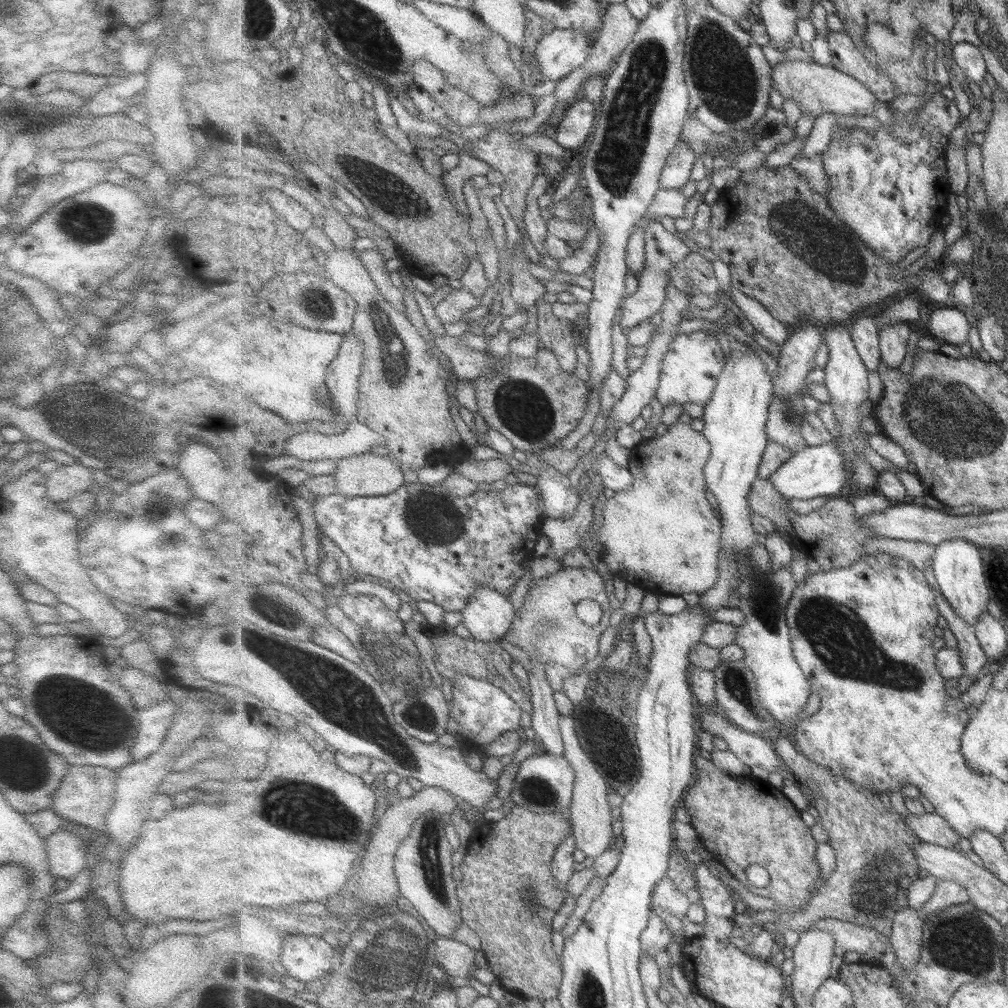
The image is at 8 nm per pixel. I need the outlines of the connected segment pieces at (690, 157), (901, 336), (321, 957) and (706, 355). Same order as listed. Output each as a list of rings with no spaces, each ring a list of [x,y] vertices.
[[[681,140],[667,159],[662,172],[661,188],[683,188],[691,180],[691,170],[697,160],[690,144]]]
[[[899,321],[880,328],[880,352],[882,363],[887,368],[899,370],[907,356],[907,346],[913,331]]]
[[[287,936],[283,944],[283,956],[281,956],[283,966],[289,972],[289,976],[310,984],[315,978],[321,978],[327,972],[337,968],[336,960],[332,959],[335,950],[331,946],[321,936]]]
[[[698,330],[688,335],[679,334],[675,341],[671,341],[663,358],[660,385],[656,392],[656,399],[661,405],[689,404],[694,402],[704,407],[716,390],[718,380],[725,369],[726,358],[721,350],[717,338],[710,336],[707,331]]]

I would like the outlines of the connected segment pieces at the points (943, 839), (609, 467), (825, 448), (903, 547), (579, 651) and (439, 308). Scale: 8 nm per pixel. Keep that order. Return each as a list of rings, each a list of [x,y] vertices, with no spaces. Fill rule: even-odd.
[[[935,812],[919,815],[904,816],[909,828],[922,842],[937,844],[944,848],[954,849],[962,840],[961,835],[940,814]]]
[[[586,454],[582,456],[582,463],[585,472],[589,470],[596,472],[601,477],[603,486],[615,493],[620,494],[633,484],[635,474],[631,469],[615,464],[609,456],[601,455],[594,459]]]
[[[829,441],[801,448],[770,477],[770,481],[786,500],[811,500],[820,496],[828,498],[828,496],[839,494],[847,486],[850,475],[848,460],[844,452],[840,451],[832,441]]]
[[[892,538],[869,539],[864,544],[864,552],[869,556],[877,556],[880,552],[889,556],[900,557],[916,565],[924,571],[928,562],[933,562],[936,546],[924,542],[913,542],[909,540],[895,540]]]
[[[579,567],[579,568],[563,568],[551,573],[549,576],[540,578],[534,582],[534,585],[528,591],[525,604],[516,611],[516,620],[512,624],[511,631],[507,634],[510,643],[521,648],[530,658],[536,656],[541,662],[557,662],[568,669],[579,672],[589,660],[597,658],[599,654],[599,640],[610,629],[609,618],[611,618],[611,600],[607,596],[607,588],[605,588],[605,580],[599,574],[595,567]],[[581,600],[597,600],[605,614],[603,620],[595,626],[585,624],[577,616],[577,604]]]
[[[454,284],[451,294],[437,304],[435,313],[442,324],[455,324],[463,321],[465,314],[479,305],[481,302],[465,286]]]

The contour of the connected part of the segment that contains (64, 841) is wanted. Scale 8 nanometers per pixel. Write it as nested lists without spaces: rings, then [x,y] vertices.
[[[59,827],[46,838],[49,872],[54,878],[73,879],[77,872],[85,868],[87,846],[87,842],[83,842],[78,834]]]

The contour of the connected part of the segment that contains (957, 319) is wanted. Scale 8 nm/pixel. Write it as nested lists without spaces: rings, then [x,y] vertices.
[[[949,304],[944,309],[932,311],[928,320],[928,331],[942,338],[946,344],[956,345],[962,349],[967,347],[967,338],[969,338],[969,318],[961,309],[949,308]]]

